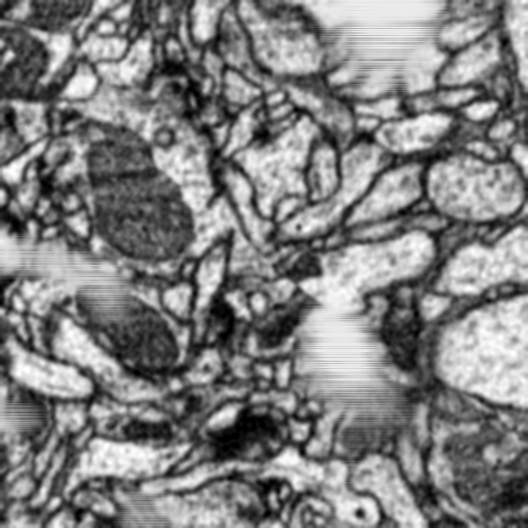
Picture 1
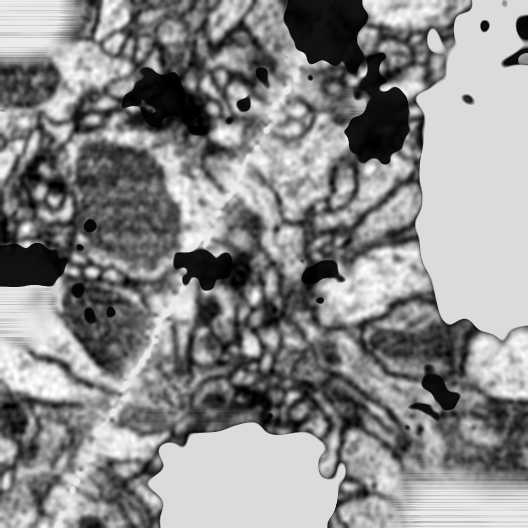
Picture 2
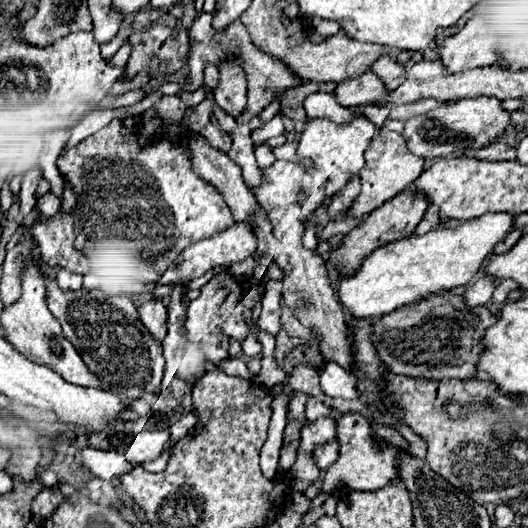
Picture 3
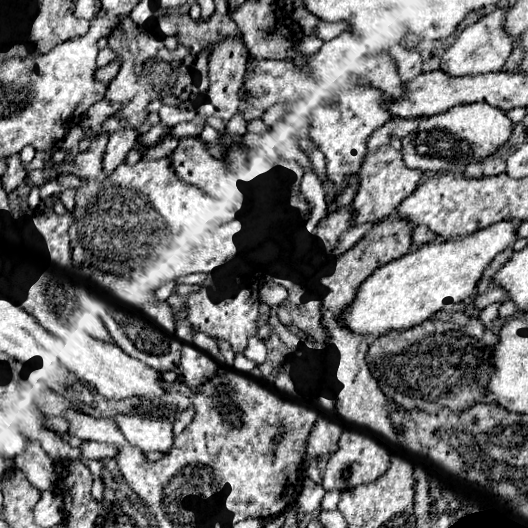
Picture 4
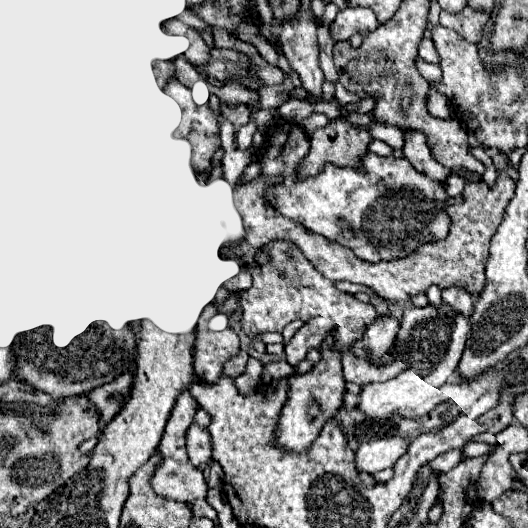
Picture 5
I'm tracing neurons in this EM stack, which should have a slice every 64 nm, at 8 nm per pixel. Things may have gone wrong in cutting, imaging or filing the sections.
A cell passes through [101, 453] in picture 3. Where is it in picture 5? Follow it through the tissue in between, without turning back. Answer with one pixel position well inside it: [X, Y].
[380, 454]

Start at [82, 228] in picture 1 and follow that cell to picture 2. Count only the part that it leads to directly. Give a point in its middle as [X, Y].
[64, 215]

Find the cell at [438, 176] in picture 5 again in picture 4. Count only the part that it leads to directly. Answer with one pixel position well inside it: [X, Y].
[120, 145]

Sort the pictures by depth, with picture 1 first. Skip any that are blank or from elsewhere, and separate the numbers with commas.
1, 2, 3, 4, 5

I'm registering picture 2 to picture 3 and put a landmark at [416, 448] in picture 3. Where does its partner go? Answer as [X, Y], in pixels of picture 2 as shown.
[412, 452]

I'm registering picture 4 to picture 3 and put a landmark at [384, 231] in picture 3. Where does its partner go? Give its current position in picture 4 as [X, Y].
[375, 250]

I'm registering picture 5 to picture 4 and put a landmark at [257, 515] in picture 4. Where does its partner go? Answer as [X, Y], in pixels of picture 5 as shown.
[271, 526]

